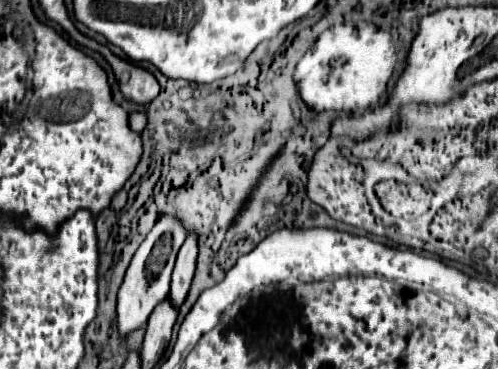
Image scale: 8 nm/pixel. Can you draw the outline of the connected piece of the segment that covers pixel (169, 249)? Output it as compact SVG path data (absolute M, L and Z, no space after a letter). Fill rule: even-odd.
M165 214L155 222L153 230L147 234L143 244L135 252L135 256L127 268L125 280L119 288L119 296L117 296L117 320L119 320L121 334L133 332L133 330L145 326L153 308L169 294L171 272L175 266L177 252L179 252L181 244L185 242L185 236L187 236L187 230L185 230L181 218Z

